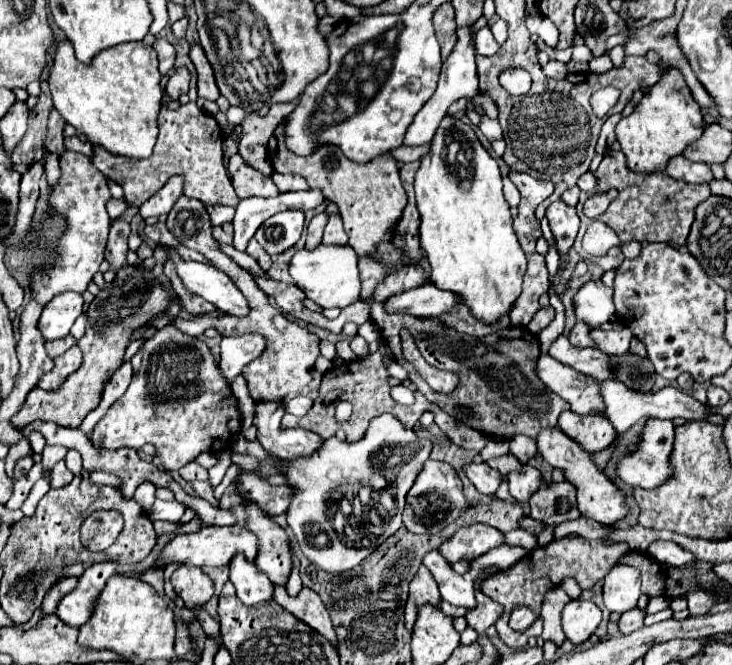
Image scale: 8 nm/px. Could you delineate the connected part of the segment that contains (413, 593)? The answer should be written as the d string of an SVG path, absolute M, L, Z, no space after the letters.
M421 565L409 583L408 599L404 607L405 627L412 632L419 607L426 603L438 607L441 600L438 584L433 575L424 565Z

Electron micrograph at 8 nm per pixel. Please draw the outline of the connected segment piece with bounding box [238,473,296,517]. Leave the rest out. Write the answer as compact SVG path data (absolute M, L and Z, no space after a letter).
M248 473L238 475L238 495L250 497L260 505L260 509L264 509L264 513L272 517L286 513L292 501L292 493L296 491L290 485L274 487L256 475L248 475Z

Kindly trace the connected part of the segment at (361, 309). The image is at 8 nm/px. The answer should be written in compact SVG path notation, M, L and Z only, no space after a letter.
M359 299L356 303L342 309L338 317L344 321L344 324L354 322L361 325L370 317L370 305Z

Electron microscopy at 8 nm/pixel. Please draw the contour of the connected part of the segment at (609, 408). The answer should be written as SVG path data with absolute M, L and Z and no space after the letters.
M608 379L608 381L600 381L600 395L604 397L604 417L612 423L616 433L628 431L632 425L636 425L644 417L656 417L656 419L676 419L676 417L704 419L706 417L704 405L676 387L662 387L658 391L640 393L640 391L624 387L622 381Z

